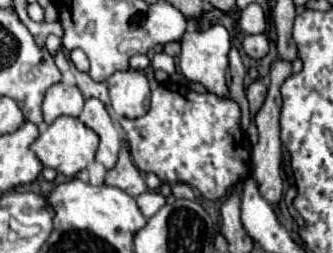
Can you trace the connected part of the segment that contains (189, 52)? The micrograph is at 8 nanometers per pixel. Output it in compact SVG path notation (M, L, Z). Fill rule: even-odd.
M211 25L203 31L197 31L195 27L187 27L183 39L181 39L181 53L179 53L179 69L181 73L195 83L201 83L207 87L209 93L217 97L227 97L227 85L225 85L225 71L227 71L227 53L229 53L229 33L223 25Z

